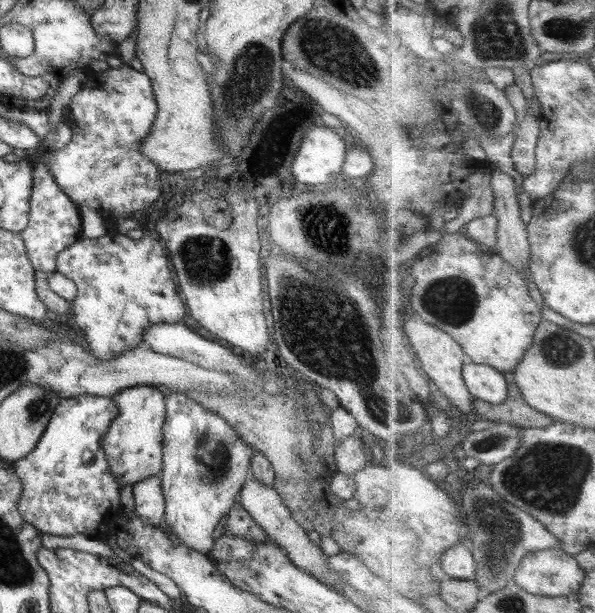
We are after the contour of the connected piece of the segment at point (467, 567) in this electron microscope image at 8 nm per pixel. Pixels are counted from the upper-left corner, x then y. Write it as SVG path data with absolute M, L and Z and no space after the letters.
M456 544L442 558L442 568L454 579L474 580L478 574L478 562L470 544Z

